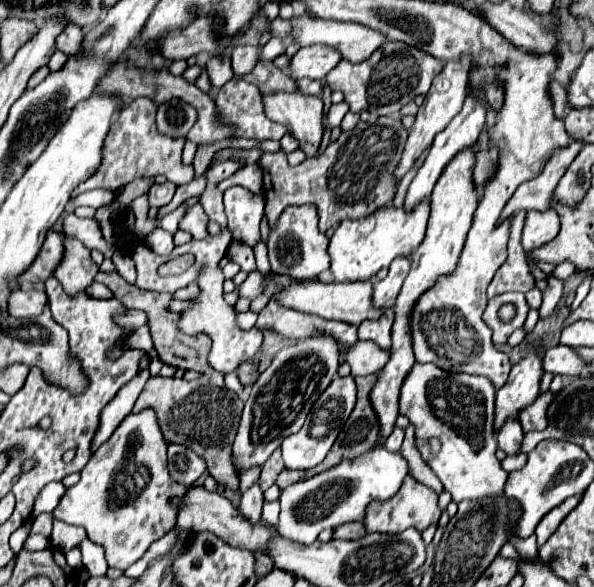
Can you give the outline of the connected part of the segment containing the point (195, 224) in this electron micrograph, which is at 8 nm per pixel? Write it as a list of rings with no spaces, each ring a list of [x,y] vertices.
[[[193,205],[187,215],[181,219],[179,227],[183,231],[189,231],[193,235],[193,239],[205,239],[209,237],[209,231],[207,231],[207,223],[209,223],[209,217],[207,213],[203,211],[201,205]]]

